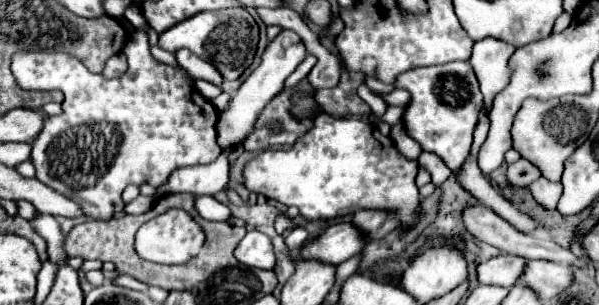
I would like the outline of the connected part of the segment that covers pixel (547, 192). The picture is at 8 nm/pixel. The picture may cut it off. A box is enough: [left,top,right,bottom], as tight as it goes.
[529,177,561,209]

